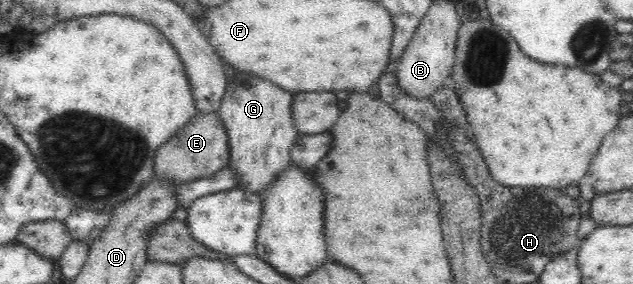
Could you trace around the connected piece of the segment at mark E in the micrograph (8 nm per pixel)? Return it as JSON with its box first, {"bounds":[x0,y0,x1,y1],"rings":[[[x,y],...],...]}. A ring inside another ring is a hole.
{"bounds":[154,112,229,182],"rings":[[[218,112],[194,115],[177,133],[169,138],[155,153],[154,177],[165,182],[188,182],[212,176],[229,163],[227,132]]]}

